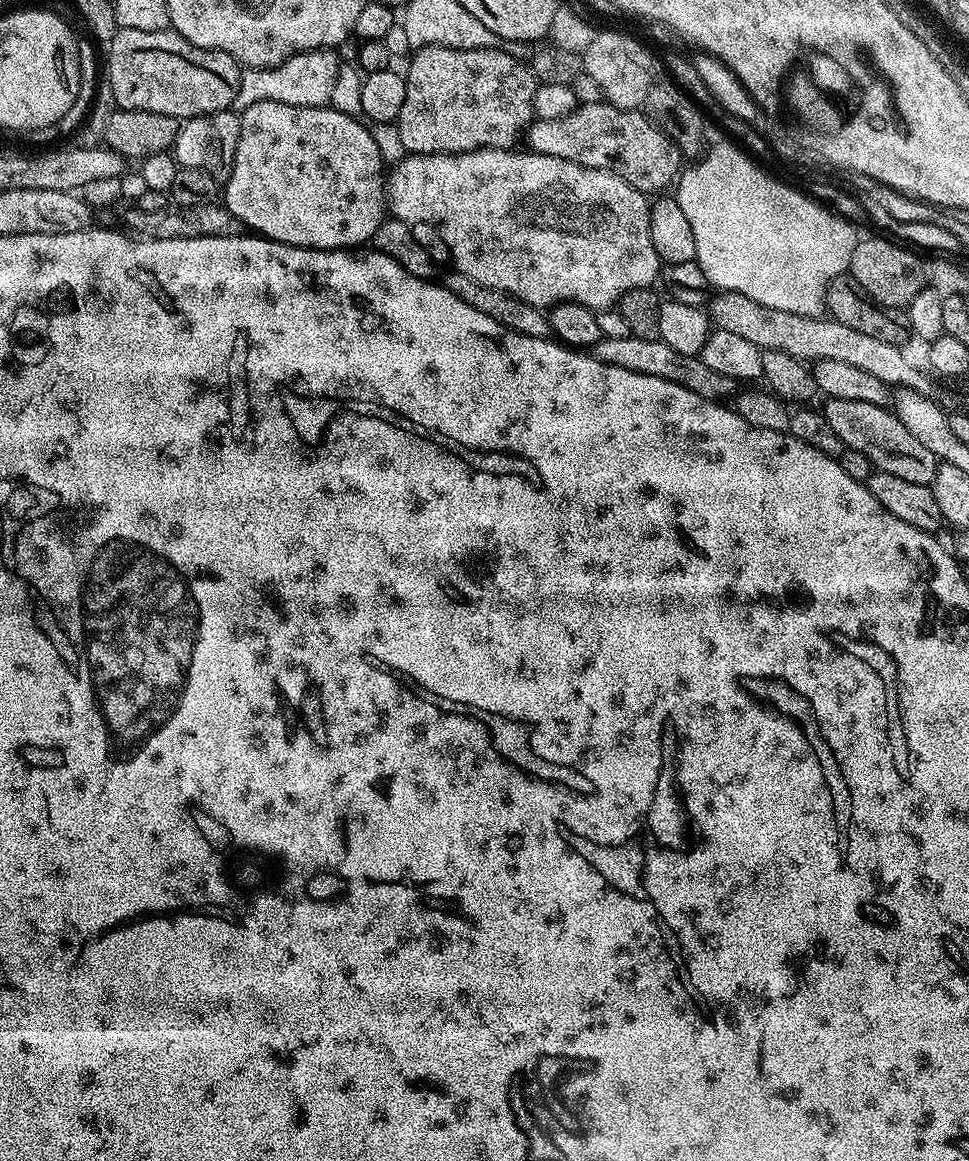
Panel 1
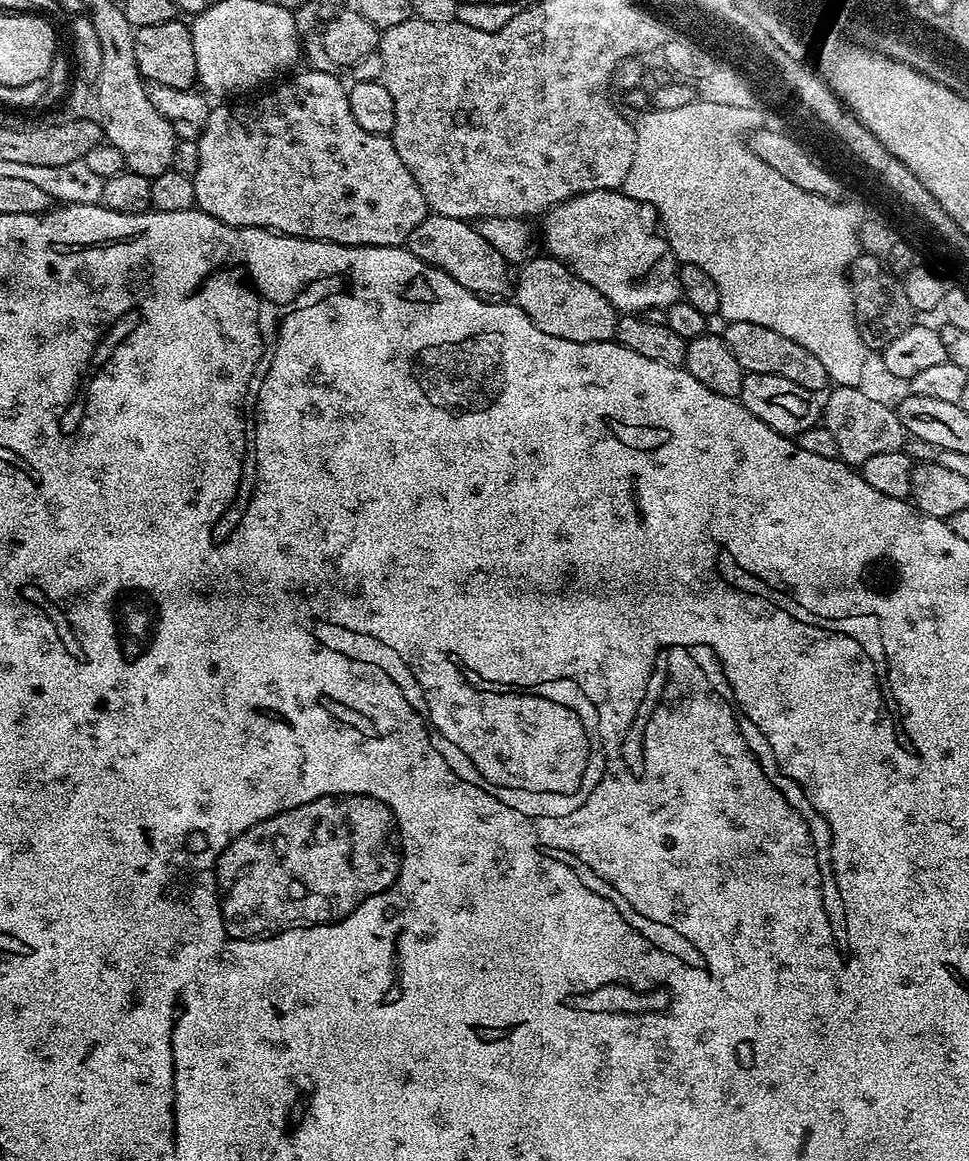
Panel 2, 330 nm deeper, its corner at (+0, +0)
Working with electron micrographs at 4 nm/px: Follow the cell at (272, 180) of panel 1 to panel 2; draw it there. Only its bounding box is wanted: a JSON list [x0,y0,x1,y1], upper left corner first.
[192,70,430,248]

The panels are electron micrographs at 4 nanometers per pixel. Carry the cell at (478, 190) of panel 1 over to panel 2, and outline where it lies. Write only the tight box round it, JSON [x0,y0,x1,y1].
[543,188,681,314]

